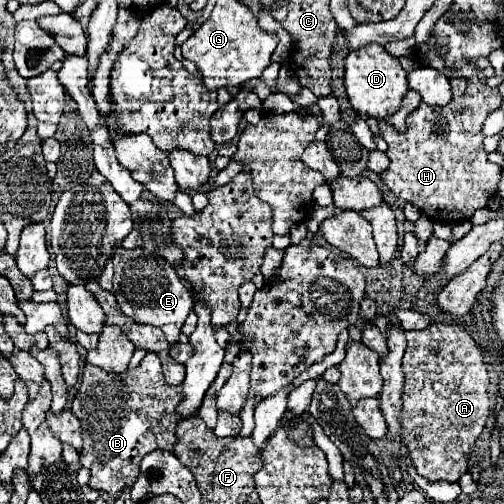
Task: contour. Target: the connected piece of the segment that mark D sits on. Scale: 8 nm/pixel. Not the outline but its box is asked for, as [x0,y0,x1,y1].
[345,45,409,119]

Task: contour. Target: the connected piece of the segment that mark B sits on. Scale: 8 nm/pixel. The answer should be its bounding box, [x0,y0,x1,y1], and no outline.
[71,351,181,499]

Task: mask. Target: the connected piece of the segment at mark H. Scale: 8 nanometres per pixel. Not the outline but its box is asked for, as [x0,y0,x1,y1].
[379,59,501,223]

